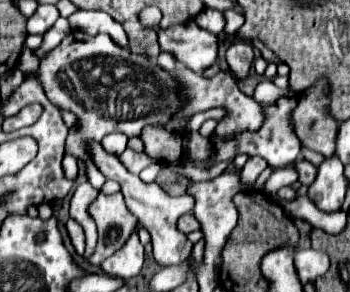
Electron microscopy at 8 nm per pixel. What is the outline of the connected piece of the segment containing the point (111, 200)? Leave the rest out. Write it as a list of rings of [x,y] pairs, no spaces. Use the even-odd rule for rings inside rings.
[[[120,192],[98,196],[88,206],[88,214],[98,226],[98,246],[90,258],[90,264],[100,266],[106,258],[116,254],[116,250],[120,250],[128,242],[138,224],[138,218],[126,208],[124,196]]]

